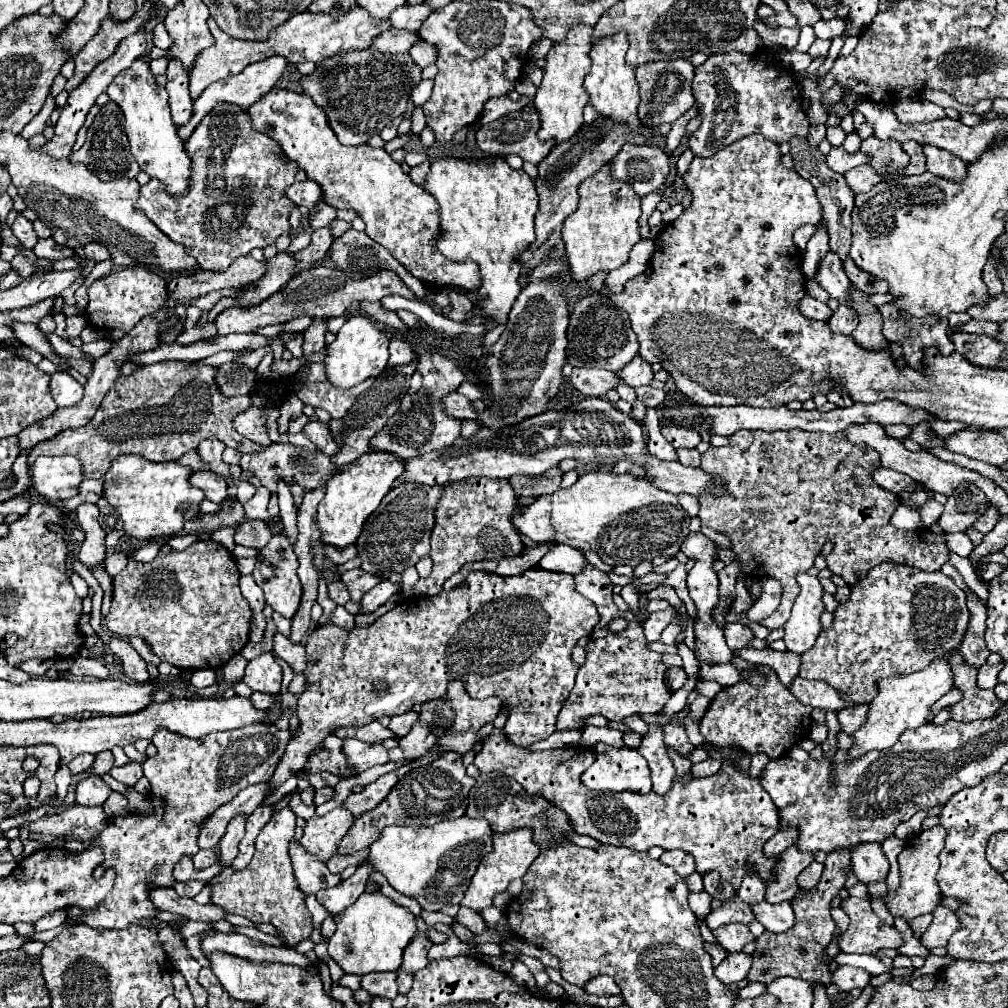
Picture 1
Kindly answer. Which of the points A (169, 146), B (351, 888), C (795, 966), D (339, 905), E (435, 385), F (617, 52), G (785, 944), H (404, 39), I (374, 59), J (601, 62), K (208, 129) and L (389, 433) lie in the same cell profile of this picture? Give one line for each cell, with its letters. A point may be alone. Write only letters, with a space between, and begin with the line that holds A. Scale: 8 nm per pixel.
A
B D
C G
E L
F J
H
I
K

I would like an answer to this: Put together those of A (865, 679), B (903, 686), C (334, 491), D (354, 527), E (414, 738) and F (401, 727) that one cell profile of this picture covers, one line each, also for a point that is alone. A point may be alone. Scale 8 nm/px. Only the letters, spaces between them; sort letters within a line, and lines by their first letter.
A
B
C D
E
F

